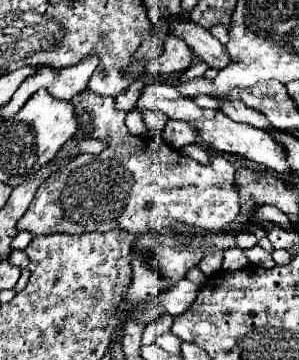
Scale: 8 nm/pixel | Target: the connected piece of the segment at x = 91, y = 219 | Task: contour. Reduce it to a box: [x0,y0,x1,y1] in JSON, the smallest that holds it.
[18,92,238,236]

